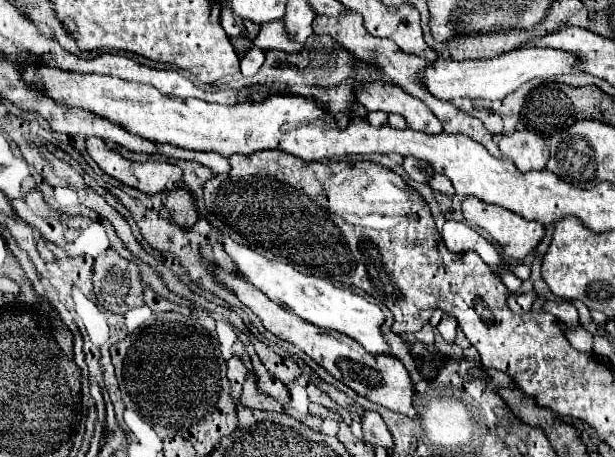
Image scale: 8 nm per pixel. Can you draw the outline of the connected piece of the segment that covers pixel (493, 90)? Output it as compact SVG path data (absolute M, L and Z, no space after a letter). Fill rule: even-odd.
M524 48L498 54L494 58L484 60L466 60L466 62L452 62L438 58L434 66L426 68L422 74L424 86L440 100L454 100L454 98L488 98L498 100L514 90L518 90L524 82L534 78L554 78L560 74L576 74L574 56L554 48Z

